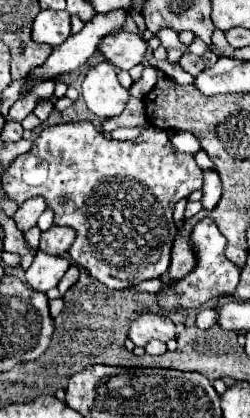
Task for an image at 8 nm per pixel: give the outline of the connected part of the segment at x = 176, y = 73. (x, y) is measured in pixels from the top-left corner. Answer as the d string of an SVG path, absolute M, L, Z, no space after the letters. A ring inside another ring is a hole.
M152 56L150 64L162 69L162 71L164 71L170 79L174 79L176 83L182 83L182 85L194 85L194 77L192 77L190 73L186 73L178 63L170 63L167 60L160 61Z

